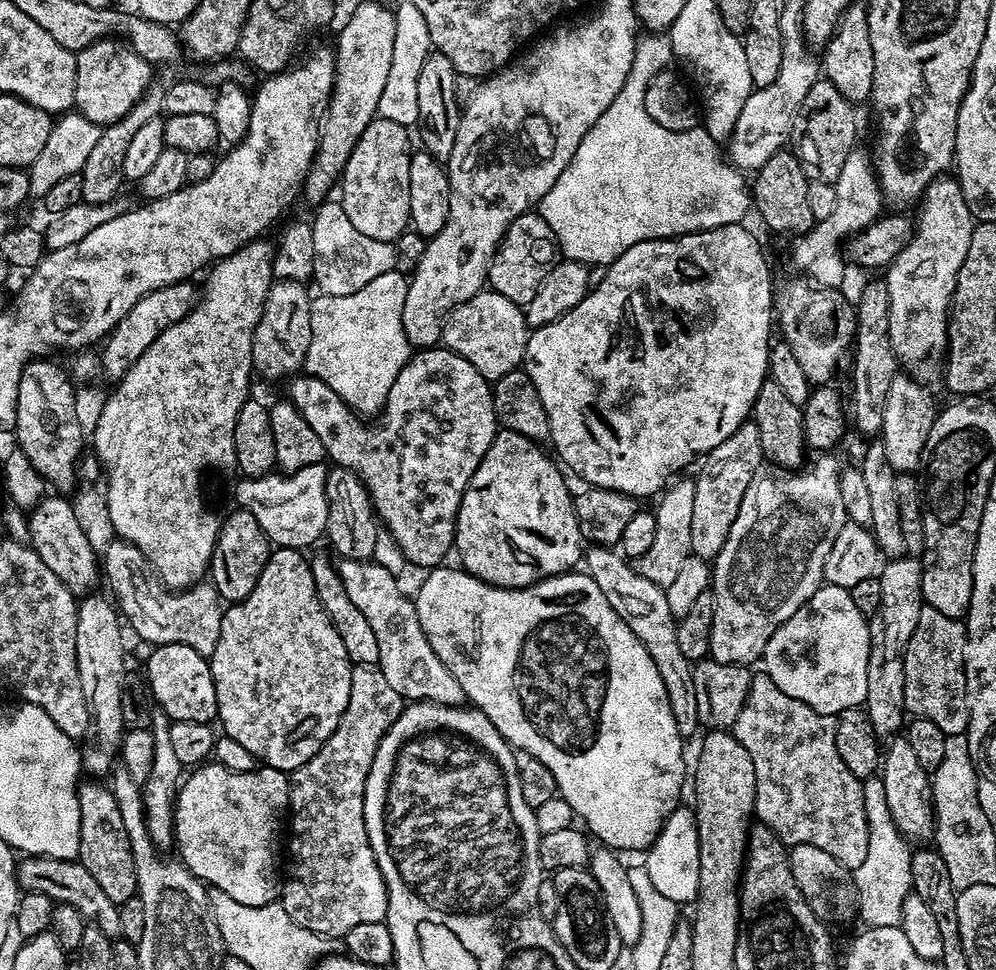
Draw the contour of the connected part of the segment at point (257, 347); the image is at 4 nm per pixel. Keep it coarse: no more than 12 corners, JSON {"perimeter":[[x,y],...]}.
{"perimeter":[[276,280],[252,332],[257,377],[287,381],[310,350],[313,297]]}

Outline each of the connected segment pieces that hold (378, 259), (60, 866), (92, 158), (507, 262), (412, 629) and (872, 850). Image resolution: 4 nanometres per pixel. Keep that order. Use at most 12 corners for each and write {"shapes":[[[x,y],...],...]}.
{"shapes":[[[335,199],[317,205],[313,283],[341,297],[395,269]],[[24,856],[16,882],[120,936],[118,905],[79,859]],[[153,83],[129,112],[101,131],[82,166],[82,201],[117,199],[130,140],[164,112]],[[523,212],[490,262],[491,291],[526,306],[558,263],[554,230]],[[341,559],[374,629],[378,667],[408,702],[463,705],[413,597],[367,560]],[[879,775],[863,781],[870,842],[852,872],[859,919],[897,926],[913,849]]]}

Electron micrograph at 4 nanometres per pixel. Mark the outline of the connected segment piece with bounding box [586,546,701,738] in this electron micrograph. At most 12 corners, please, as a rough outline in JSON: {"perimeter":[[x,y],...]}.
{"perimeter":[[615,547],[586,571],[646,646],[680,735],[701,727],[693,661],[663,588]]}

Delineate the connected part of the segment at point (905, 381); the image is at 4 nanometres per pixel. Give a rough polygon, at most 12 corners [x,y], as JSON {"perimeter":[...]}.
{"perimeter":[[898,374],[879,439],[896,473],[915,473],[937,405]]}

